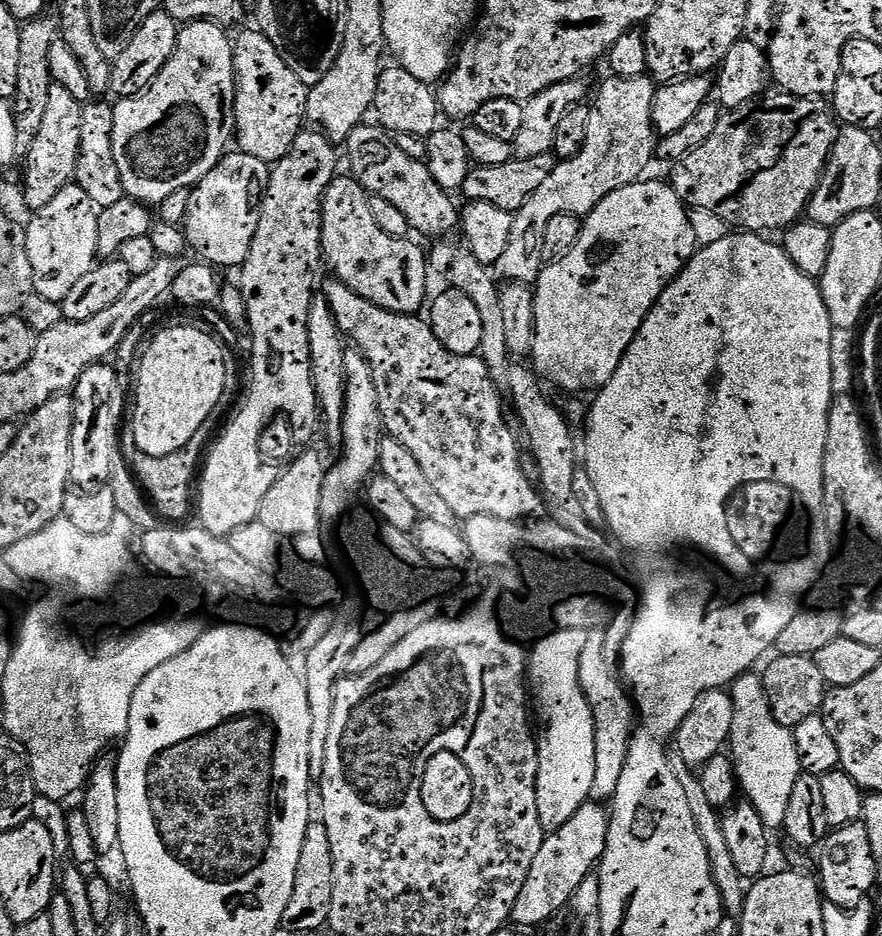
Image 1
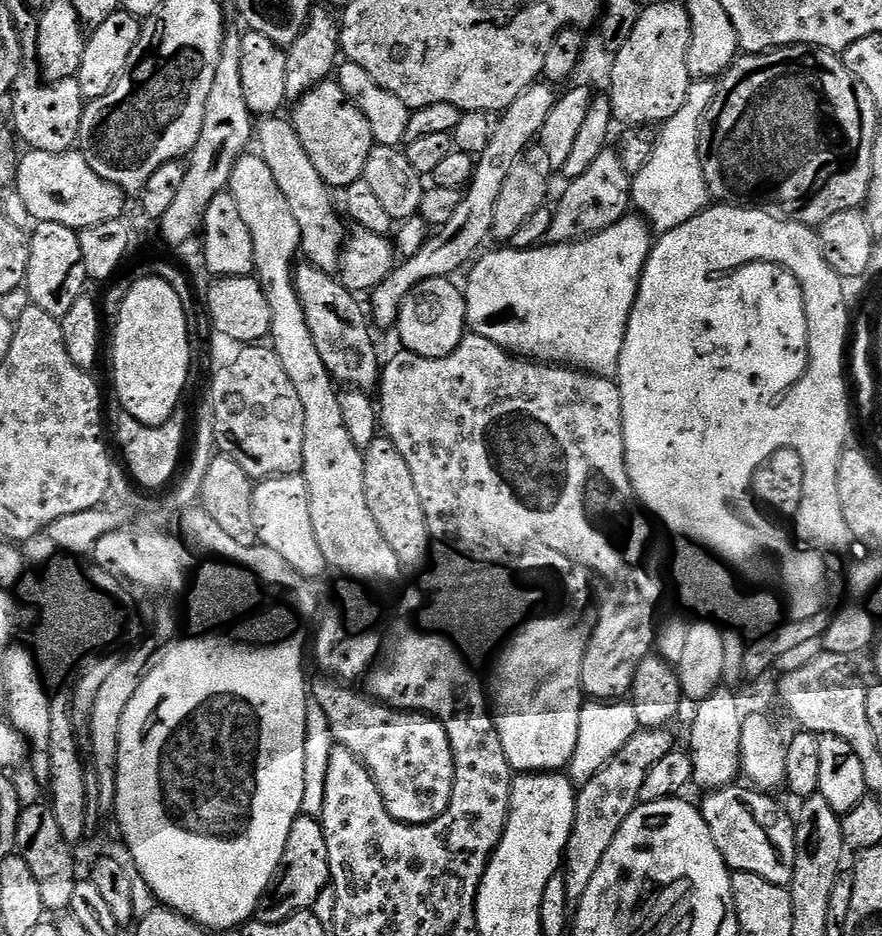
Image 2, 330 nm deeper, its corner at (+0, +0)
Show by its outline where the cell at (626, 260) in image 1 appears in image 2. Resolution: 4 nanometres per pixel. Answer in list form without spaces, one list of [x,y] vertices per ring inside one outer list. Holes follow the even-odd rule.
[[[625,214],[614,226],[610,226],[601,232],[595,232],[593,236],[586,236],[582,240],[573,240],[570,244],[545,243],[543,246],[535,248],[497,247],[500,248],[497,252],[488,252],[484,257],[481,255],[467,269],[467,272],[469,271],[468,281],[462,284],[467,327],[477,336],[490,338],[490,342],[494,342],[498,347],[503,348],[505,352],[511,352],[514,356],[541,364],[551,364],[553,366],[574,368],[581,372],[590,372],[593,376],[615,377],[616,367],[620,364],[622,342],[626,334],[630,310],[636,301],[636,291],[640,285],[640,275],[644,269],[644,263],[648,261],[648,254],[652,251],[653,243],[654,236],[647,223],[639,215]]]

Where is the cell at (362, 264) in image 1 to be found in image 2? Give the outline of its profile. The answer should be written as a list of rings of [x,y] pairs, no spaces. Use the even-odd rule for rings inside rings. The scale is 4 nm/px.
[[[279,115],[265,116],[257,119],[254,124],[254,140],[260,143],[258,155],[270,166],[270,174],[274,174],[274,182],[278,182],[278,190],[286,198],[290,206],[290,214],[294,214],[294,222],[298,222],[300,231],[300,247],[307,263],[320,268],[326,273],[337,271],[342,251],[342,236],[336,233],[336,224],[332,221],[332,200],[330,189],[323,178],[314,170],[310,158],[302,150],[298,136],[292,124],[287,120],[280,120]]]

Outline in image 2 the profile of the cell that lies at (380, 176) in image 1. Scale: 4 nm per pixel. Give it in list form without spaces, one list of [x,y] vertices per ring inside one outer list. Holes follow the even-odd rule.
[[[332,78],[324,80],[295,101],[293,108],[296,109],[290,115],[290,123],[298,142],[329,189],[343,190],[361,179],[366,158],[374,147],[370,122],[366,122],[362,112],[349,102],[339,83]]]

